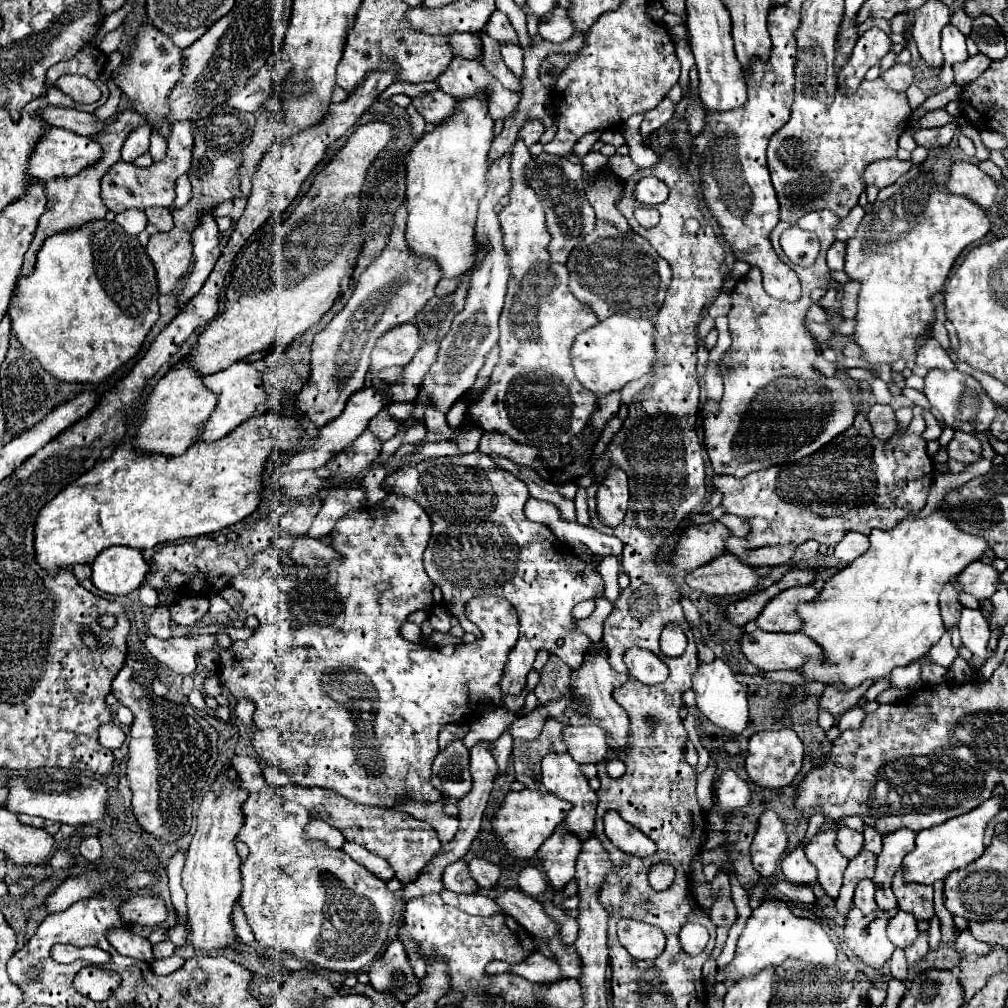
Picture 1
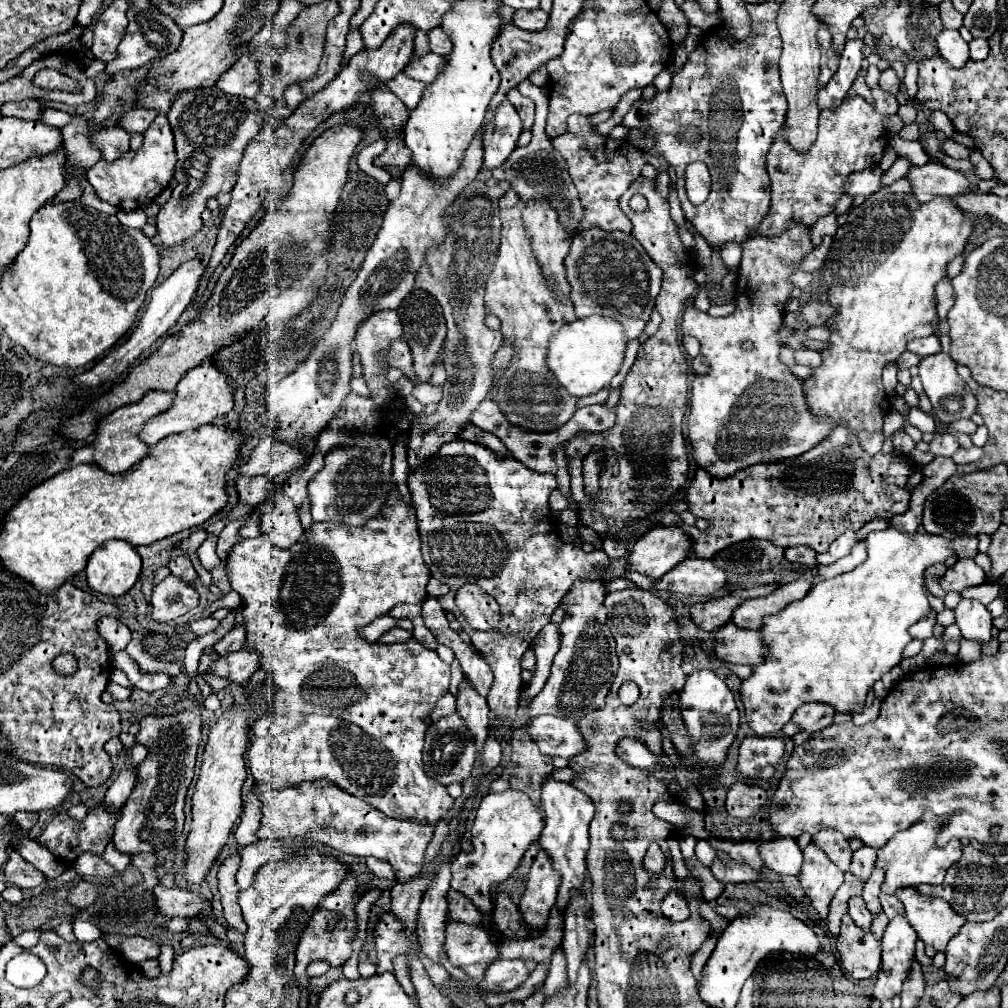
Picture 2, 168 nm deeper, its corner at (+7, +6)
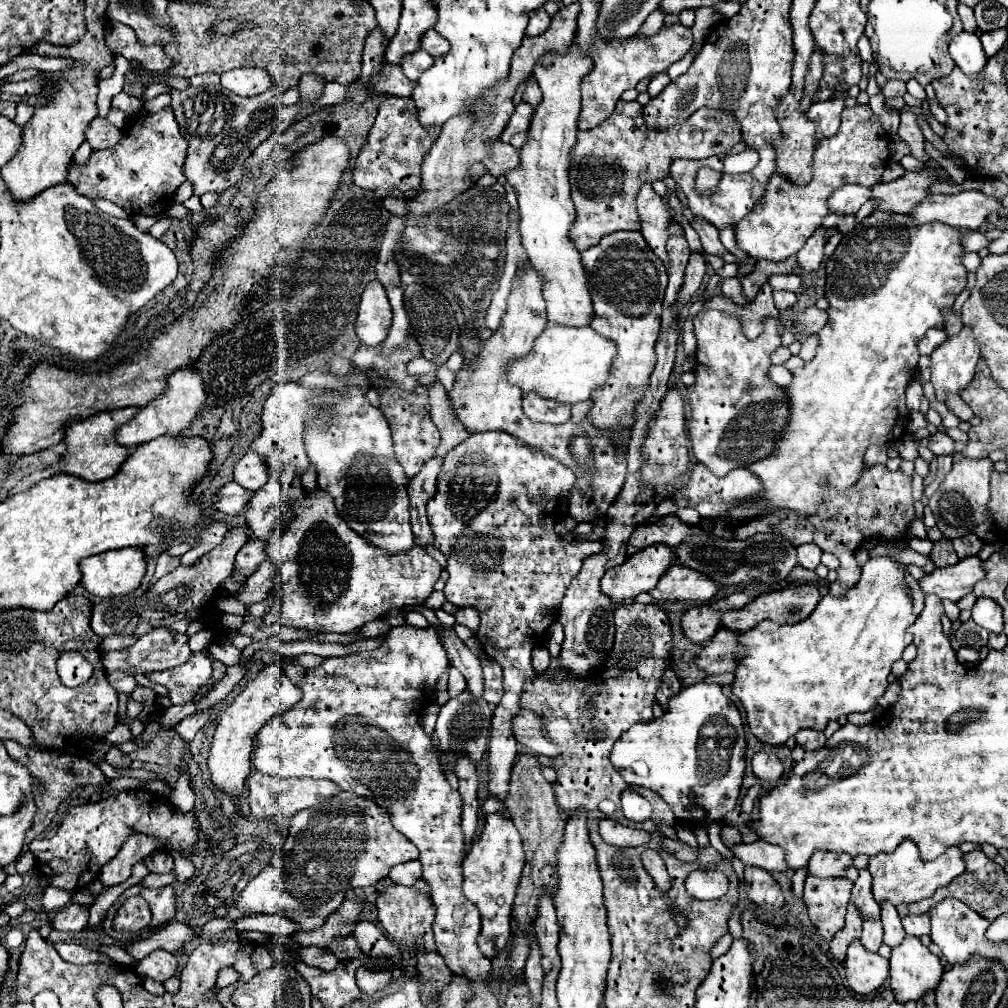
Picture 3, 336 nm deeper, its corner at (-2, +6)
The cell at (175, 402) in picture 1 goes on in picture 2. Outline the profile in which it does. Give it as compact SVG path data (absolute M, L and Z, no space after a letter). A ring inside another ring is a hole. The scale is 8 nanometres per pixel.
M148 392L140 402L122 406L118 410L110 412L108 416L102 416L100 424L96 426L96 438L90 442L94 446L94 464L110 474L120 474L120 472L128 470L130 466L134 466L138 460L142 460L144 452L148 452L150 446L144 444L136 436L142 430L142 426L146 424L146 420L168 410L172 400L174 400L174 392Z

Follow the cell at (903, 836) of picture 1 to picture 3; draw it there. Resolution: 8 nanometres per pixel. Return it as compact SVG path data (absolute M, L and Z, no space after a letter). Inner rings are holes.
M887 900L881 902L881 922L883 922L883 928L885 928L883 942L887 946L891 946L891 948L901 944L901 940L905 936L905 930L901 926L901 920L899 920L899 914L897 914L895 906L889 904Z

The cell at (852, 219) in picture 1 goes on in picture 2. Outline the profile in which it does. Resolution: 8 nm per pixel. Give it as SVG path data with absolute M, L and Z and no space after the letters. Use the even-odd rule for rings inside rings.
M828 214L828 216L822 216L812 228L810 228L810 236L812 236L812 244L818 246L822 242L822 238L826 234L834 234L836 232L836 214Z

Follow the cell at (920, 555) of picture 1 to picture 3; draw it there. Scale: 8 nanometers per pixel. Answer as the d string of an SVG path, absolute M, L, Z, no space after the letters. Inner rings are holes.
M873 556L865 562L863 570L861 570L861 578L859 582L849 588L845 592L845 596L837 598L837 596L831 596L831 594L825 594L817 608L811 612L811 616L807 616L805 620L797 622L797 624L777 624L777 622L771 622L771 620L763 620L761 624L757 624L755 628L747 630L741 634L741 644L747 646L747 652L741 660L741 664L737 666L735 670L735 682L733 682L733 694L741 700L745 712L747 712L747 722L749 722L749 728L751 732L761 740L761 742L769 742L769 744L785 744L785 740L789 736L793 736L797 730L801 728L817 728L817 730L823 730L827 726L829 720L833 718L839 718L841 714L851 714L851 712L869 712L879 696L887 690L889 682L887 682L887 676L891 674L891 666L893 662L897 662L905 650L905 646L909 646L913 642L913 634L909 632L909 626L917 620L917 616L913 614L913 598L907 594L907 582L905 578L909 576L909 570L907 570L907 564L903 564L901 560L897 560L895 556Z

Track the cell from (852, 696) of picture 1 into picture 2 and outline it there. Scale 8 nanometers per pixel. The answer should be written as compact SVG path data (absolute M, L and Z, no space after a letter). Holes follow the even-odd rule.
M804 704L792 716L792 722L800 728L800 732L818 732L834 724L834 710L826 704Z

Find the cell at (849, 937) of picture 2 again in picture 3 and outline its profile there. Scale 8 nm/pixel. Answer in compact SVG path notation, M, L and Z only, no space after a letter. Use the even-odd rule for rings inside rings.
M853 940L845 958L845 974L849 988L857 994L865 996L883 986L889 976L889 960L879 956L877 952L869 952L861 940Z

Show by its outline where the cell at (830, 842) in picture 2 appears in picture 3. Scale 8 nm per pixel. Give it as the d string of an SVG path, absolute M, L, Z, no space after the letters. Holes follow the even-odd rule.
M821 850L815 852L809 860L809 872L821 878L849 878L851 882L857 880L857 868L853 864L853 856L845 852L831 852Z

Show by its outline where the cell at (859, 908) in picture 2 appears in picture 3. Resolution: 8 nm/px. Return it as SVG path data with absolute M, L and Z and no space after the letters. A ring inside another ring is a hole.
M865 920L863 922L863 934L861 934L861 942L865 944L865 948L869 948L869 952L877 952L881 942L883 942L883 926L879 920Z

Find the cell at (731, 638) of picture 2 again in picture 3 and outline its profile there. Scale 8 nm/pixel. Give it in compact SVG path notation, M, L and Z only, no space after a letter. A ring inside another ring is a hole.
M719 628L717 634L703 646L703 650L697 656L697 666L699 670L707 672L707 674L723 674L723 672L733 672L747 650L747 646L743 646L739 642L739 634L737 630L729 630L729 628Z

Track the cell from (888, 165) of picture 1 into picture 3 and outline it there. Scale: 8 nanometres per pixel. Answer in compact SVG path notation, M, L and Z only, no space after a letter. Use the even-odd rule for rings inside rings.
M857 184L841 186L829 198L829 208L841 214L855 214L867 200L871 200L871 192L873 192L871 186L857 186Z

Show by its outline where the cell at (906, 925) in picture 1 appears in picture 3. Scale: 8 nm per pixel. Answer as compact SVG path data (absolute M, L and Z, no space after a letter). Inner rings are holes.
M907 934L891 952L889 986L895 992L895 1000L919 1000L925 992L937 988L941 974L939 958L917 936Z

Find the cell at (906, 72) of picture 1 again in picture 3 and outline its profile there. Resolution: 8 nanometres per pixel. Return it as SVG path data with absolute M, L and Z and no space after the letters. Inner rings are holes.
M889 80L889 82L883 86L881 92L883 92L885 98L903 96L903 94L905 94L905 82L903 82L903 80Z

